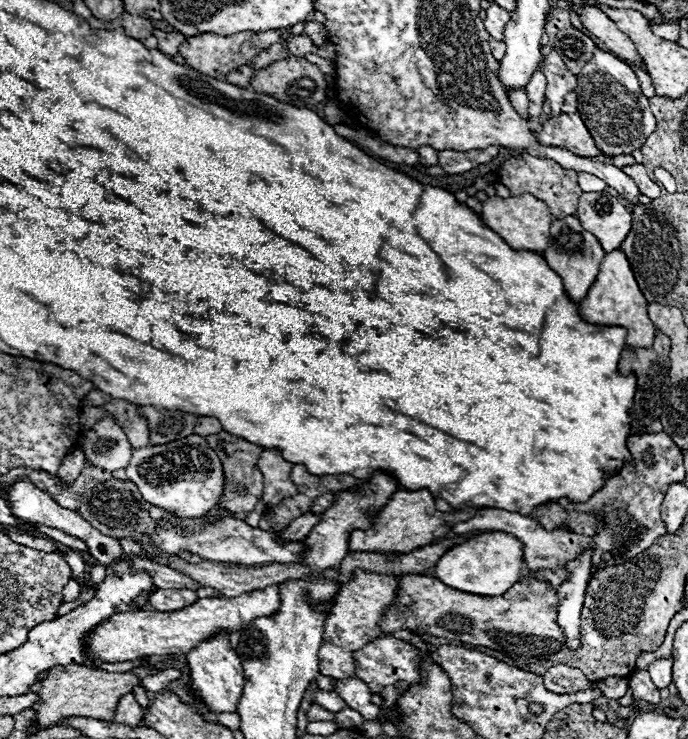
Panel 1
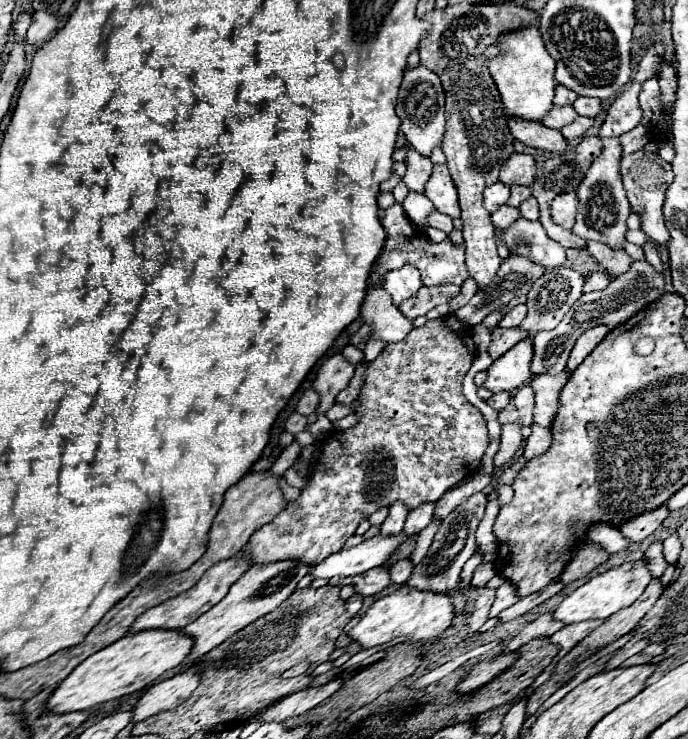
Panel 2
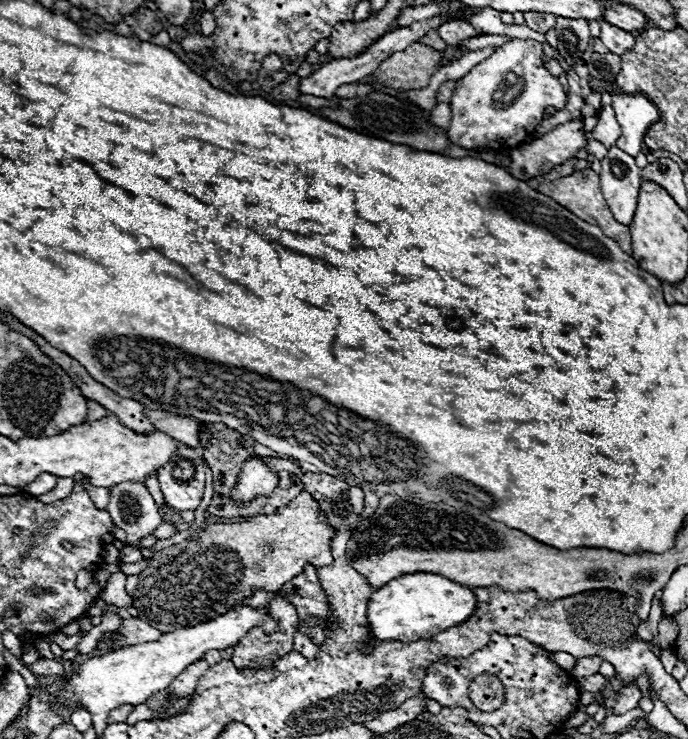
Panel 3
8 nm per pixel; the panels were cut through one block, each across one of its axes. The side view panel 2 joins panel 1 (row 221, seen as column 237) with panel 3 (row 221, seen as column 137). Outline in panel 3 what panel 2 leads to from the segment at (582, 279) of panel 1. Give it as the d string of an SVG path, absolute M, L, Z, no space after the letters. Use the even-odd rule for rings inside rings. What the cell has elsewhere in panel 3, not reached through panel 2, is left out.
M612 146L602 160L600 184L614 218L622 224L630 224L642 184L640 168L636 166L634 156L622 152L618 146Z

